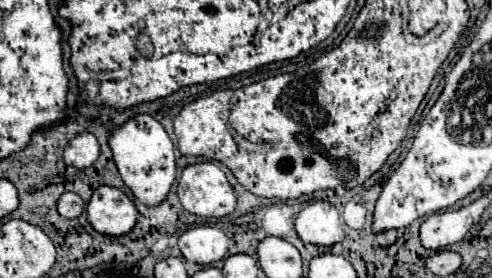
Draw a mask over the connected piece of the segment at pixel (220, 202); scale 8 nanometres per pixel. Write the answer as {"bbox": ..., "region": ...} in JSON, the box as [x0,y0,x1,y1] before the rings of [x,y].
{"bbox":[177,161,235,217],"region":[[[211,161],[183,169],[177,185],[181,205],[201,217],[225,217],[235,209],[235,193],[225,173]]]}

